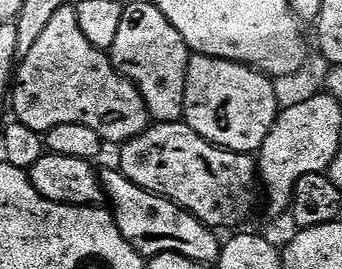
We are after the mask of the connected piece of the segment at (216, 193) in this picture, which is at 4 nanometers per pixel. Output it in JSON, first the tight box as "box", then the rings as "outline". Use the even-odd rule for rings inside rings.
{"box":[118,121,257,228],"outline":[[[186,121],[155,122],[148,125],[141,136],[122,143],[119,154],[118,169],[133,184],[153,192],[157,196],[167,198],[181,209],[188,210],[197,220],[206,226],[220,228],[219,226],[235,226],[243,222],[251,214],[255,206],[255,186],[257,190],[257,162],[250,154],[238,154],[232,150],[223,150],[212,142],[206,142]]]}

